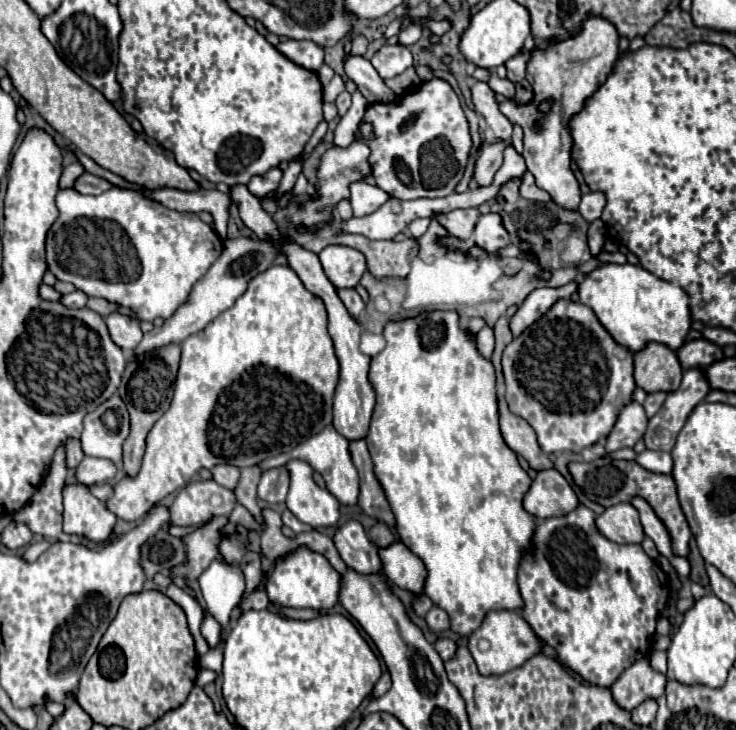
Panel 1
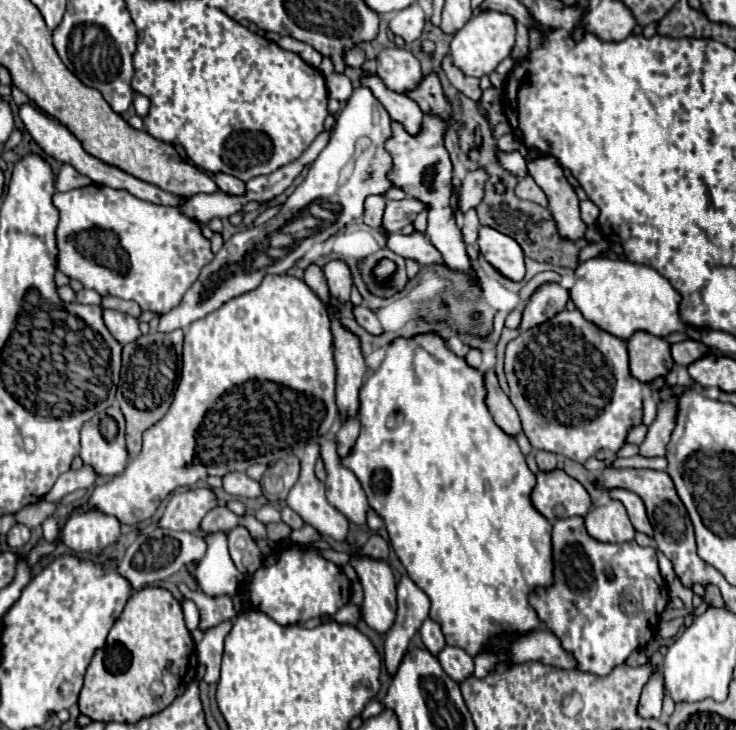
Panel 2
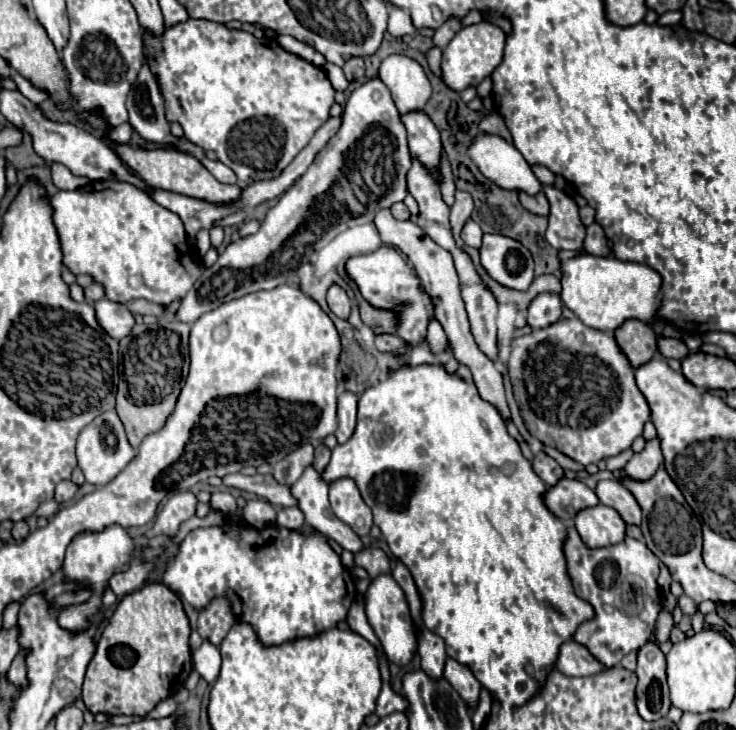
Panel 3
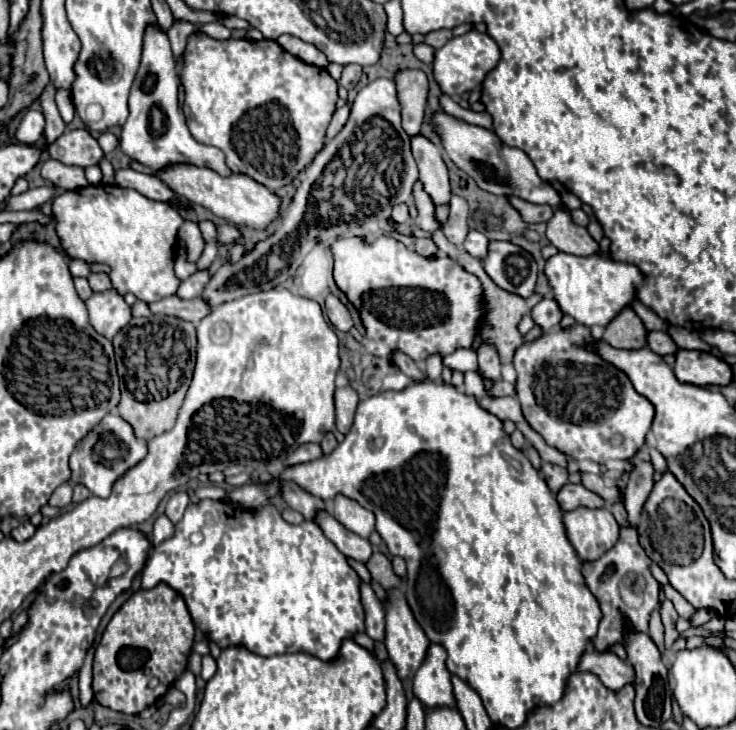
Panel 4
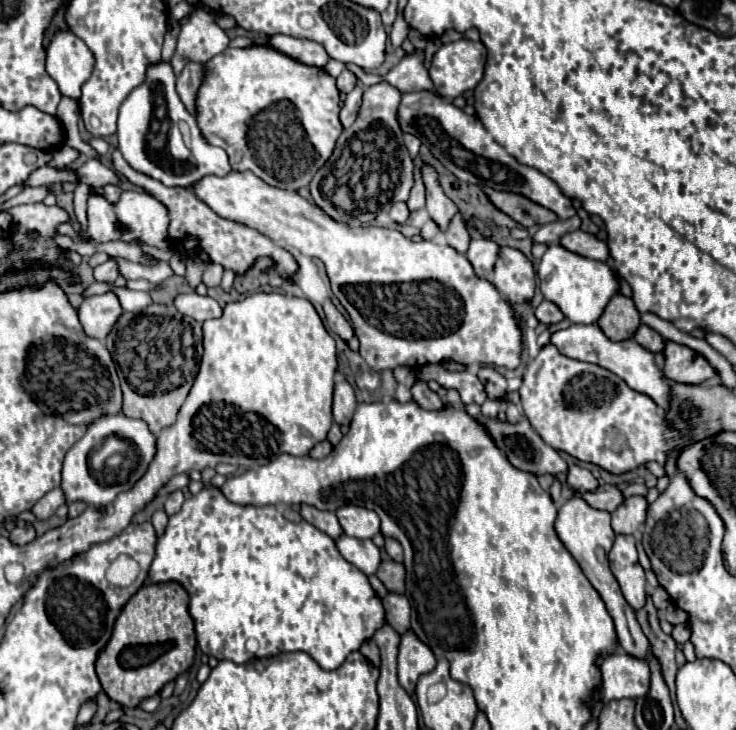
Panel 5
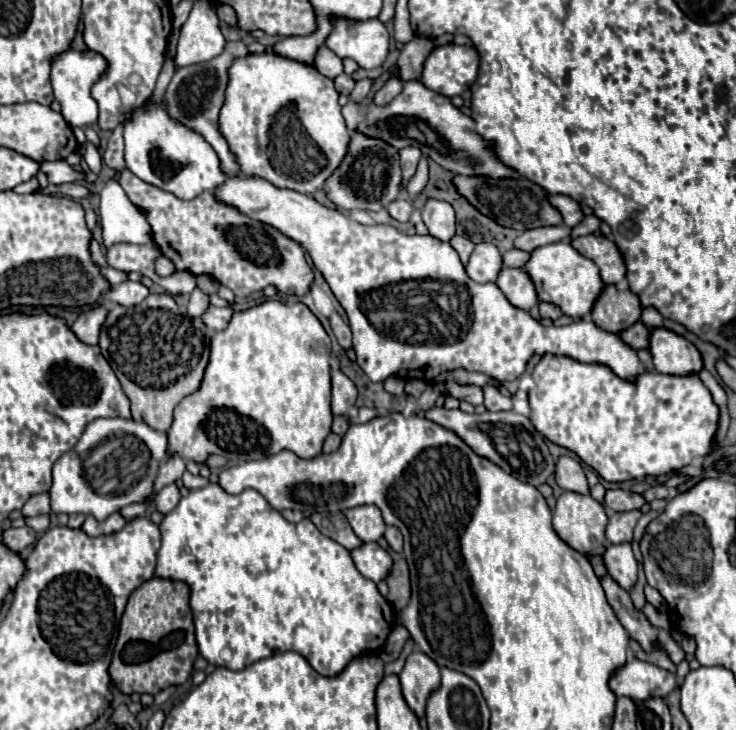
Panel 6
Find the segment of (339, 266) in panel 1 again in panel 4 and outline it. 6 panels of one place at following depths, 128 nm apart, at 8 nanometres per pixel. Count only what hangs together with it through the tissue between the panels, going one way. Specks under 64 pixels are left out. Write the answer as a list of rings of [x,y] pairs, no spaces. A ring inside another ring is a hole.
[[[330,294],[330,296],[326,298],[326,314],[328,314],[330,322],[332,322],[336,328],[340,328],[340,330],[344,330],[344,332],[348,332],[348,330],[352,328],[350,310],[348,310],[346,304],[344,304],[338,296],[334,296],[334,294]]]

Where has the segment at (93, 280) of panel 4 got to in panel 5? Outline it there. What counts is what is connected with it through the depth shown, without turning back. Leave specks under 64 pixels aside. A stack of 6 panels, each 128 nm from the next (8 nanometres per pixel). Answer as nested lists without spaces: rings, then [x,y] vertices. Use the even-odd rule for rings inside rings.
[[[108,260],[108,262],[100,264],[100,266],[96,266],[94,268],[94,278],[96,278],[96,282],[110,282],[112,284],[118,278],[118,266],[116,266],[116,262]]]

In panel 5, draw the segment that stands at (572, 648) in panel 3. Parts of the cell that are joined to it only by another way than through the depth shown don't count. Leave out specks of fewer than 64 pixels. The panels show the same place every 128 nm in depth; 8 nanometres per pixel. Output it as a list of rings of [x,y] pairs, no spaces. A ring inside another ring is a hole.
[[[614,652],[602,664],[602,686],[606,688],[606,700],[620,700],[620,698],[640,698],[648,692],[650,686],[650,670],[644,660],[632,658],[626,652]]]

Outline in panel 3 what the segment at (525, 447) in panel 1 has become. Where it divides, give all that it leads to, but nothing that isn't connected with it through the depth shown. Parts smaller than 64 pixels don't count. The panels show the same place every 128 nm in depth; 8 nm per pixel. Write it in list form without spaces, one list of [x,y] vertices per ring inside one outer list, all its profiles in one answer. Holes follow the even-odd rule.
[[[382,208],[380,212],[376,212],[374,216],[374,224],[380,232],[380,238],[386,246],[392,246],[396,250],[400,250],[414,266],[414,272],[418,274],[424,290],[428,292],[432,306],[434,306],[434,316],[436,320],[442,324],[448,340],[450,340],[450,348],[454,352],[454,358],[460,364],[466,364],[472,370],[474,376],[474,384],[478,388],[478,394],[482,400],[490,402],[502,416],[502,420],[512,420],[510,416],[510,408],[506,404],[506,396],[504,396],[504,386],[502,386],[502,374],[494,368],[494,362],[488,360],[488,356],[484,356],[484,352],[480,352],[480,348],[476,346],[472,334],[470,334],[470,324],[466,318],[466,310],[464,310],[464,302],[460,298],[460,286],[458,286],[458,276],[454,270],[454,262],[448,250],[444,250],[442,246],[438,246],[418,224],[410,222],[404,224],[400,220],[396,220],[388,208]]]

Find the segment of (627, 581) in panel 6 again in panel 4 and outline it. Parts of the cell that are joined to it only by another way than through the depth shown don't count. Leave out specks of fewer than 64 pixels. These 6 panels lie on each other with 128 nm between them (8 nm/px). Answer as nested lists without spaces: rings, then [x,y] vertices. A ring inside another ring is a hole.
[[[622,528],[622,530],[620,530],[620,538],[618,538],[618,542],[614,544],[614,548],[610,548],[610,550],[608,550],[604,556],[600,556],[598,560],[582,562],[582,576],[584,576],[584,582],[586,582],[588,590],[594,594],[594,598],[598,600],[600,610],[602,610],[602,620],[600,620],[598,634],[592,638],[594,650],[606,652],[606,650],[610,650],[614,644],[622,644],[622,646],[624,646],[624,628],[632,628],[632,632],[648,632],[650,614],[652,614],[652,612],[658,608],[658,604],[660,604],[660,600],[658,600],[658,582],[656,582],[656,578],[654,578],[652,572],[650,572],[650,564],[652,564],[652,560],[646,556],[644,548],[638,544],[638,532],[636,532],[634,528]],[[628,572],[642,574],[642,576],[648,578],[648,594],[644,596],[644,604],[640,606],[640,610],[628,608],[628,606],[622,602],[620,592],[618,592],[620,580],[622,580]]]

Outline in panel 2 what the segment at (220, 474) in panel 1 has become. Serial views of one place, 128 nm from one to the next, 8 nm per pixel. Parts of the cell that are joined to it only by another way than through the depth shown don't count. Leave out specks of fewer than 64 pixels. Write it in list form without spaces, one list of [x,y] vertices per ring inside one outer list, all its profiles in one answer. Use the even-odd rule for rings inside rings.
[[[228,472],[228,476],[222,476],[222,488],[232,496],[256,498],[262,494],[260,484],[252,478],[248,478],[244,472]]]

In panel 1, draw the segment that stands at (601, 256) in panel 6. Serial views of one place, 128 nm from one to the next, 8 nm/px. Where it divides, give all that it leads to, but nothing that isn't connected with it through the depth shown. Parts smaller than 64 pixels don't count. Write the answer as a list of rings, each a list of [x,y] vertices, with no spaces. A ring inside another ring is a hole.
[[[590,16],[584,22],[584,28],[576,38],[570,38],[566,42],[550,44],[544,52],[534,50],[528,62],[526,78],[534,88],[534,100],[532,104],[516,104],[506,102],[500,104],[502,114],[506,114],[514,124],[522,126],[524,130],[524,160],[528,170],[534,174],[536,184],[544,188],[552,200],[564,208],[578,208],[580,204],[580,186],[578,180],[570,168],[572,164],[572,134],[568,132],[568,120],[584,108],[584,100],[604,84],[608,74],[614,68],[614,62],[618,60],[618,32],[614,24],[610,24],[604,18]],[[548,100],[550,110],[540,112],[540,104]],[[536,120],[540,120],[540,128],[536,128]]]

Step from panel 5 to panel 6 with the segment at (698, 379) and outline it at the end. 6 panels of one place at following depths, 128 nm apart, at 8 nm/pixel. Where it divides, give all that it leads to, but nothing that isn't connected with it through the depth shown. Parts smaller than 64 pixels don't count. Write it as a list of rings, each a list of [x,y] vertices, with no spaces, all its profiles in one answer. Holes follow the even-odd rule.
[[[666,328],[652,330],[650,352],[660,374],[690,376],[702,370],[702,356],[696,346]]]

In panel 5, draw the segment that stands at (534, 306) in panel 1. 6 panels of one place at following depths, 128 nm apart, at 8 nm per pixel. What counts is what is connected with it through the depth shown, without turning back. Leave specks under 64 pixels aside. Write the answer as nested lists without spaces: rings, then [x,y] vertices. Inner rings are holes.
[[[544,300],[536,310],[534,310],[536,318],[542,322],[542,324],[556,324],[560,320],[564,320],[564,314],[560,312],[560,308],[548,300]]]

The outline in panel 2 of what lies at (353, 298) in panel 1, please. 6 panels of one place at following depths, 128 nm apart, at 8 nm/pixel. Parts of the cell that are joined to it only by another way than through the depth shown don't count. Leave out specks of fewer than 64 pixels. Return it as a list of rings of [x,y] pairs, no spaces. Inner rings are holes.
[[[352,306],[352,314],[356,318],[356,322],[366,328],[370,334],[382,334],[382,326],[376,318],[376,314],[370,310],[370,308],[364,308],[364,306]]]

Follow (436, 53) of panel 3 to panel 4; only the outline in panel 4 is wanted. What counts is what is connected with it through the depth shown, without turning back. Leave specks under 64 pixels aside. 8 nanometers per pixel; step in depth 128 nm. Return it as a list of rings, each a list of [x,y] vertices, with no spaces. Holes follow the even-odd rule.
[[[416,44],[416,46],[414,46],[414,54],[416,54],[416,58],[422,60],[424,64],[432,64],[434,48],[430,48],[428,44]]]

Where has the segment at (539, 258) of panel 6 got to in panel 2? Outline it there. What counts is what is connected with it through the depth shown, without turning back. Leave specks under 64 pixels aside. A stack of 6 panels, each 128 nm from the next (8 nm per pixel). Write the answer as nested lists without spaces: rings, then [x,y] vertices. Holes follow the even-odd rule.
[[[592,258],[576,268],[576,284],[570,288],[570,298],[586,320],[620,340],[628,340],[632,332],[648,332],[666,338],[672,332],[687,334],[687,326],[680,320],[680,294],[654,268],[626,262]]]

